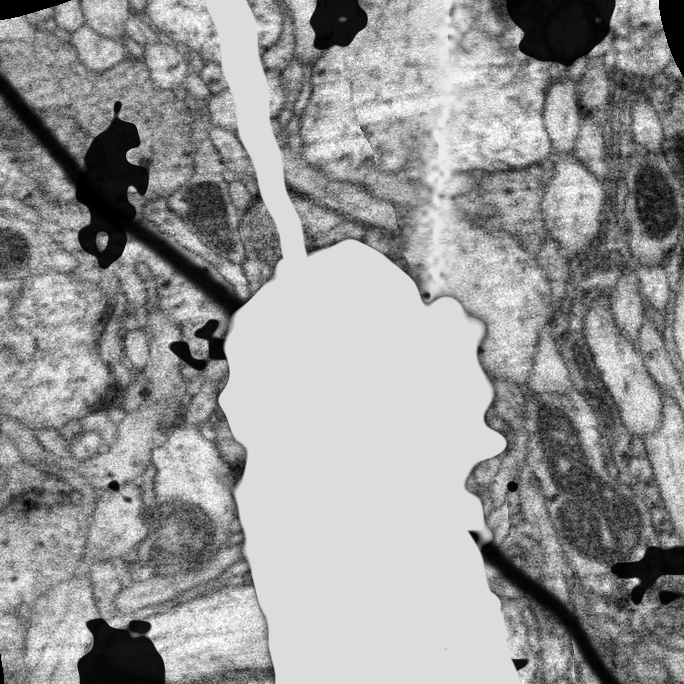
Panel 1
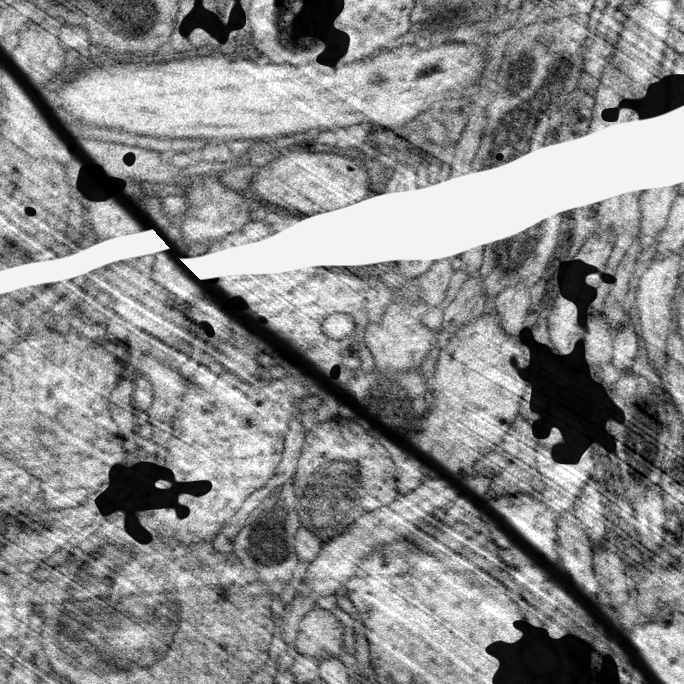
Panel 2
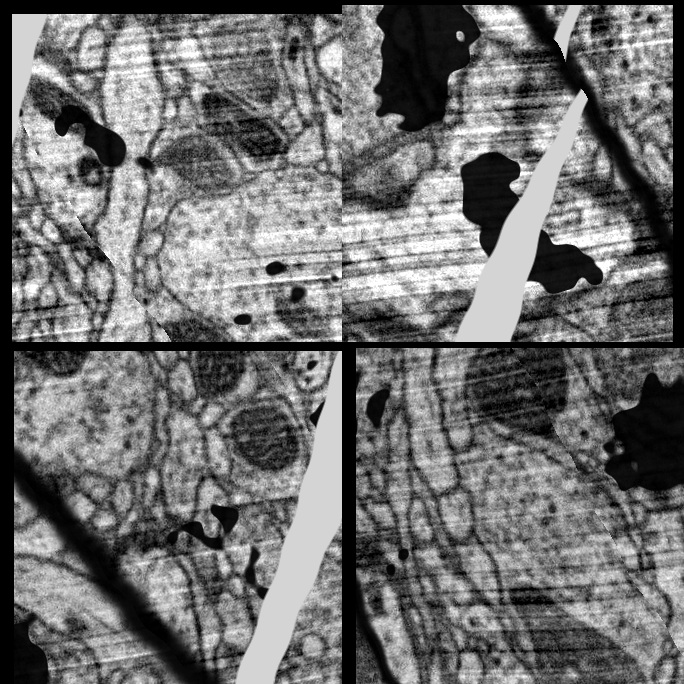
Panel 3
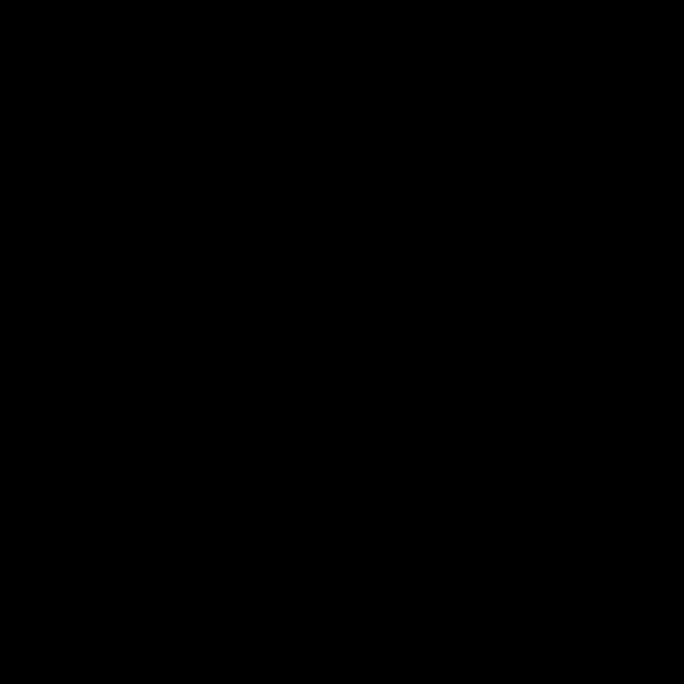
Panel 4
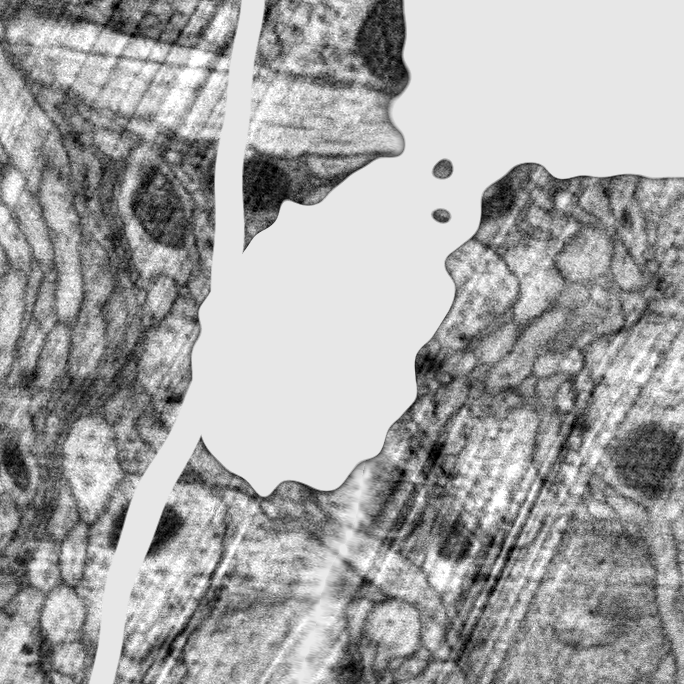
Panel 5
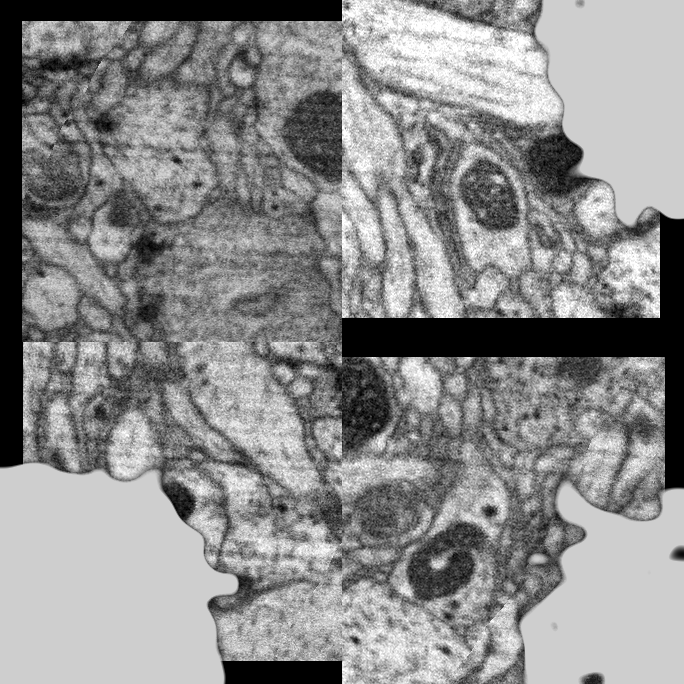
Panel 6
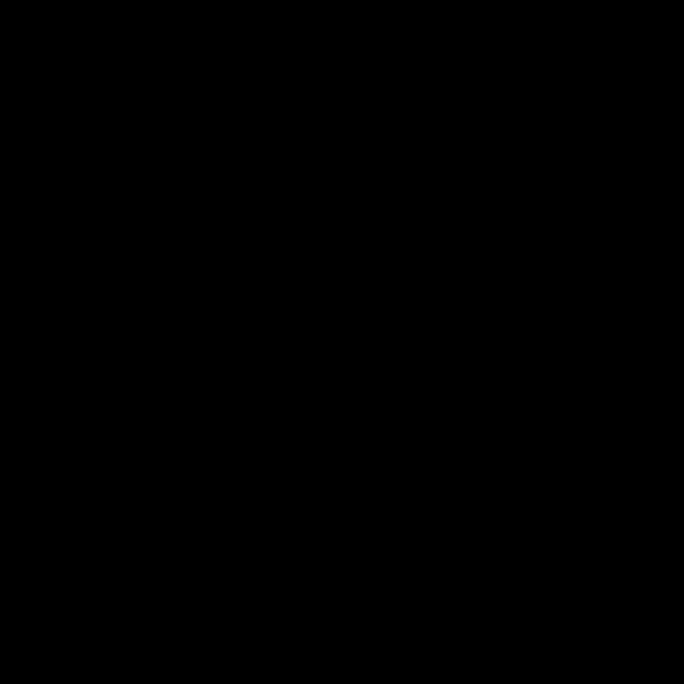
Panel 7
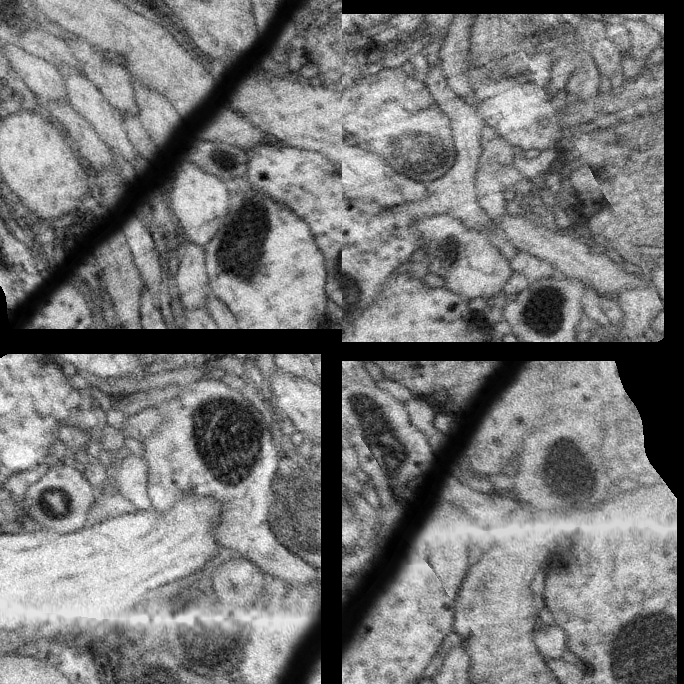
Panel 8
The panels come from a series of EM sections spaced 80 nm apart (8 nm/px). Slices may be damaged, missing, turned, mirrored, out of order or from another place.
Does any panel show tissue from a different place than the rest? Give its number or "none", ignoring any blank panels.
3

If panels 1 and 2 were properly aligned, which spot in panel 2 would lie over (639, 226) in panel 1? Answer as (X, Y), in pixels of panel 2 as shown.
(622, 401)

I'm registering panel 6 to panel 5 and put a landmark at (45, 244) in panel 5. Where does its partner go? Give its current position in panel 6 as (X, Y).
(369, 225)

